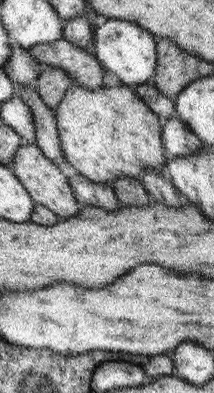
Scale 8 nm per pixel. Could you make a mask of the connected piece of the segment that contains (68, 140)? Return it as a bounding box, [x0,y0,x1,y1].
[54,84,168,184]

